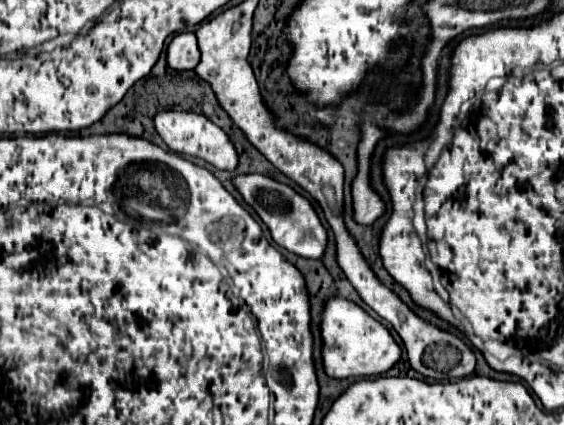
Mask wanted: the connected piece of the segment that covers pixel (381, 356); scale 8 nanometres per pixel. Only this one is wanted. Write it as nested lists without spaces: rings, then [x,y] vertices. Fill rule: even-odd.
[[[330,298],[322,314],[322,358],[324,370],[332,378],[350,378],[350,376],[376,376],[388,372],[398,364],[402,348],[392,338],[390,330],[366,314],[360,306],[346,298]]]

